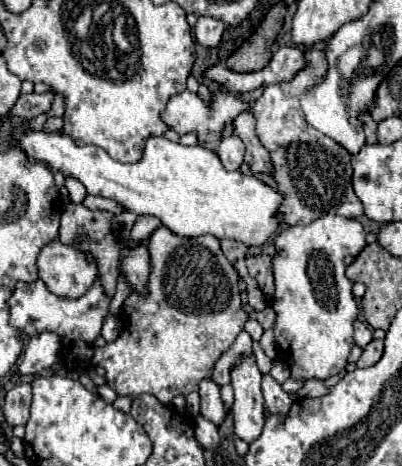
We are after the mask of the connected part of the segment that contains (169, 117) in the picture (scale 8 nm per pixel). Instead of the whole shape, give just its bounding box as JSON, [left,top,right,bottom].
[163,90,251,150]

